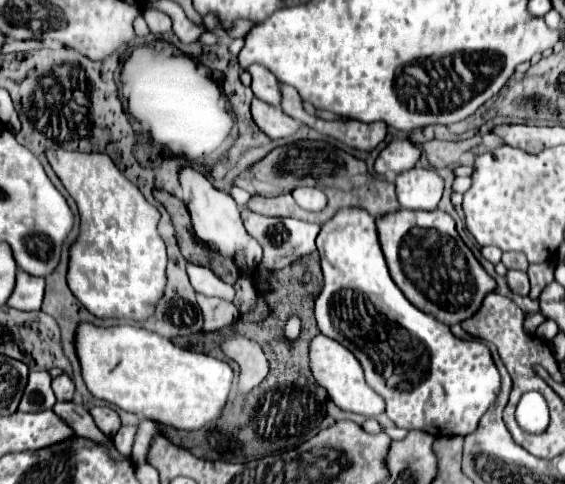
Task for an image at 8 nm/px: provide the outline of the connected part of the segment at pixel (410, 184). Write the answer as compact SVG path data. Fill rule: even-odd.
M412 168L398 174L398 202L406 210L436 210L444 190L444 180L430 168Z

